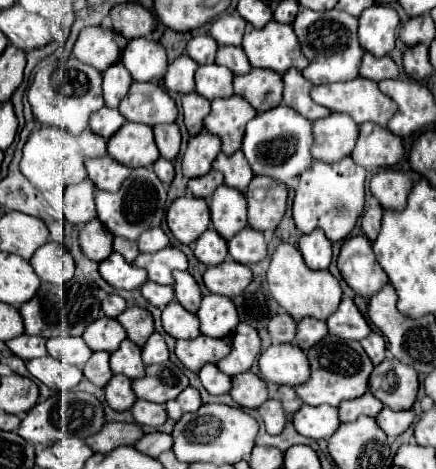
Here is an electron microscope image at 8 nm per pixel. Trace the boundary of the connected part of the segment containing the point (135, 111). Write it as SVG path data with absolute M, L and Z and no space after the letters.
M133 82L119 104L119 112L129 122L141 122L147 126L175 122L177 118L173 98L153 82Z

